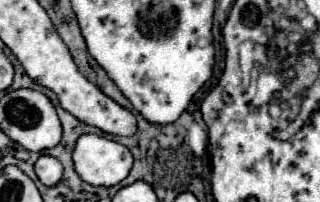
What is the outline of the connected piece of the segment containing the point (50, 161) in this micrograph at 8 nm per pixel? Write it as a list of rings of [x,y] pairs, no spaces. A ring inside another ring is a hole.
[[[40,155],[40,159],[34,165],[34,171],[38,175],[38,179],[44,185],[56,185],[62,179],[62,165],[58,159],[50,157],[50,155]]]

